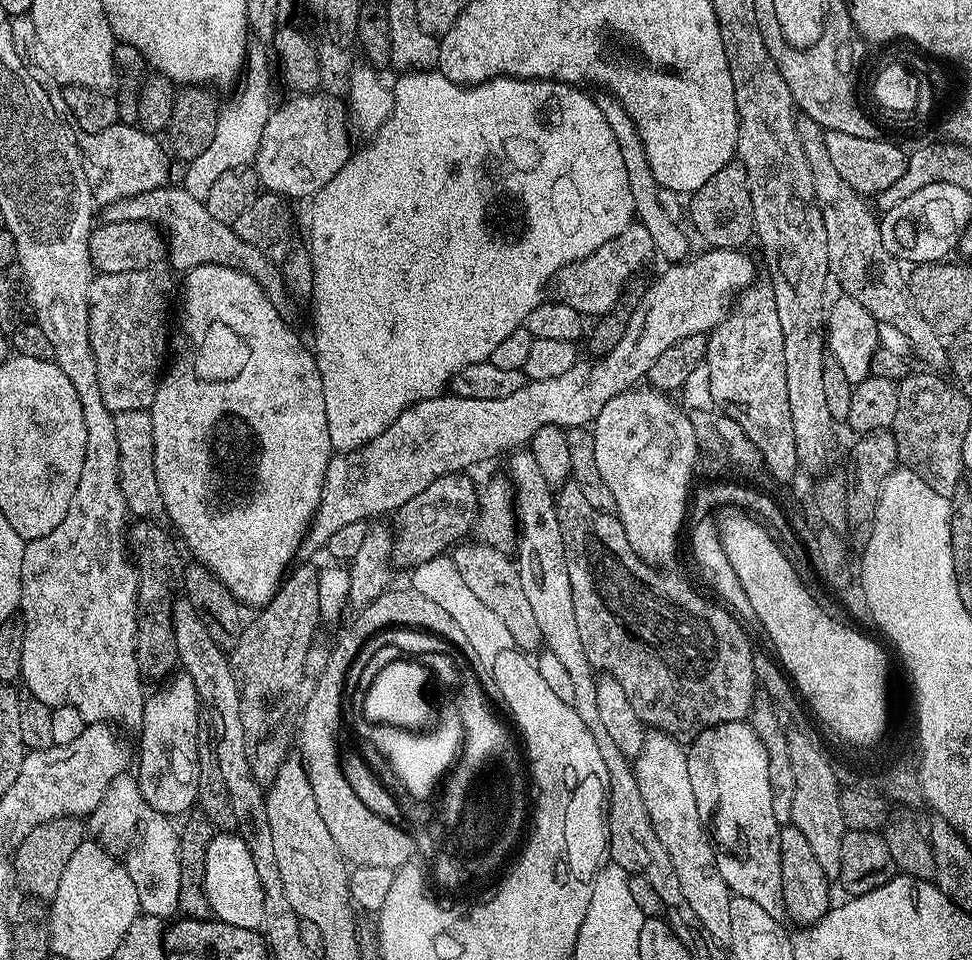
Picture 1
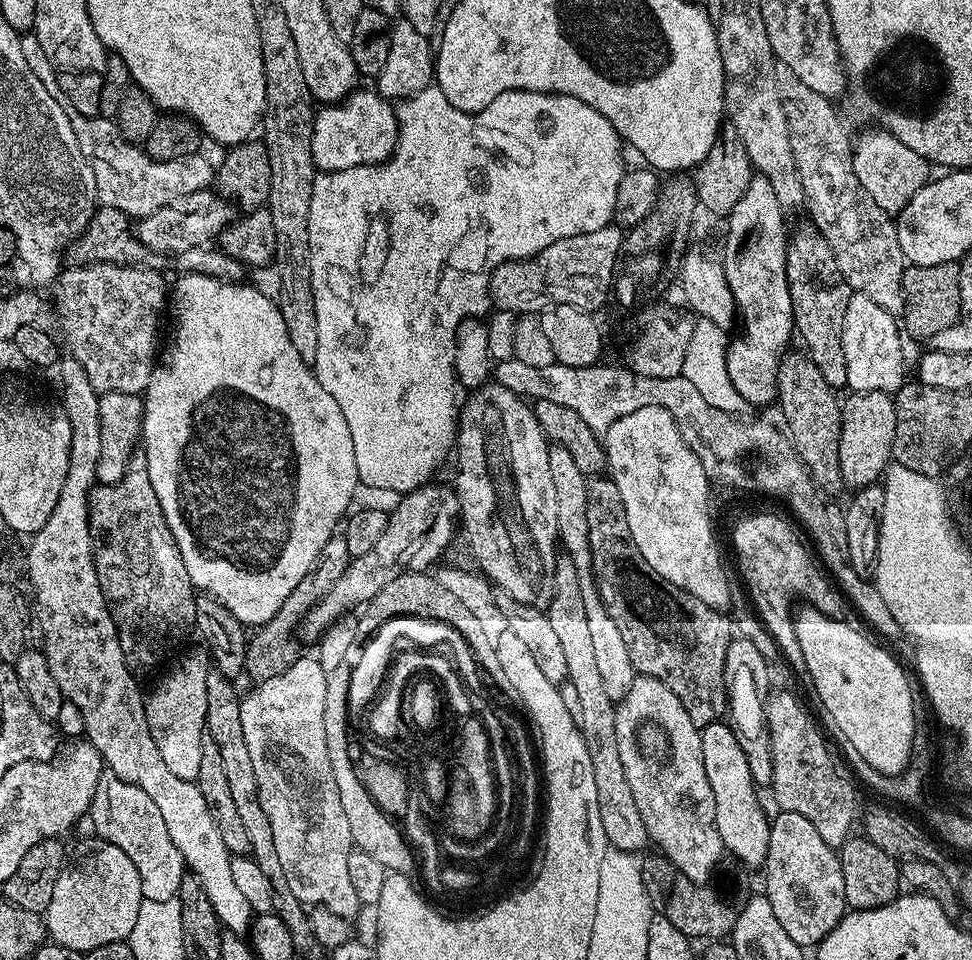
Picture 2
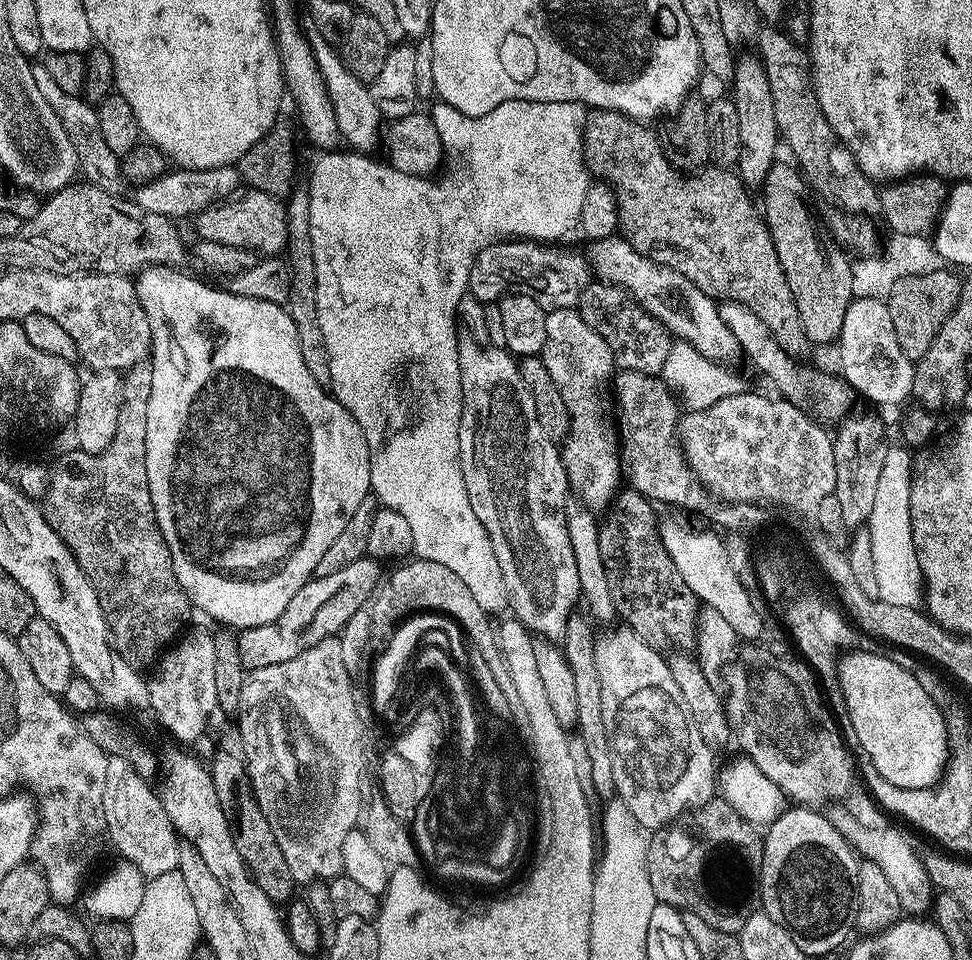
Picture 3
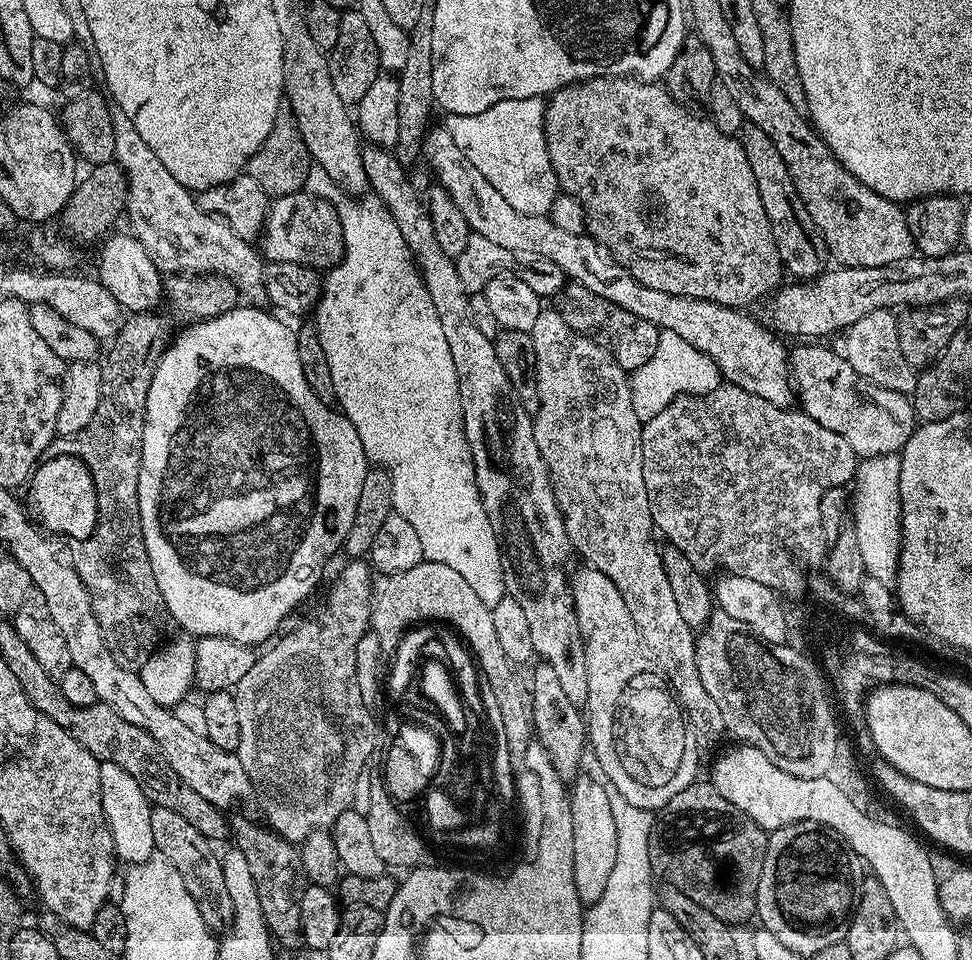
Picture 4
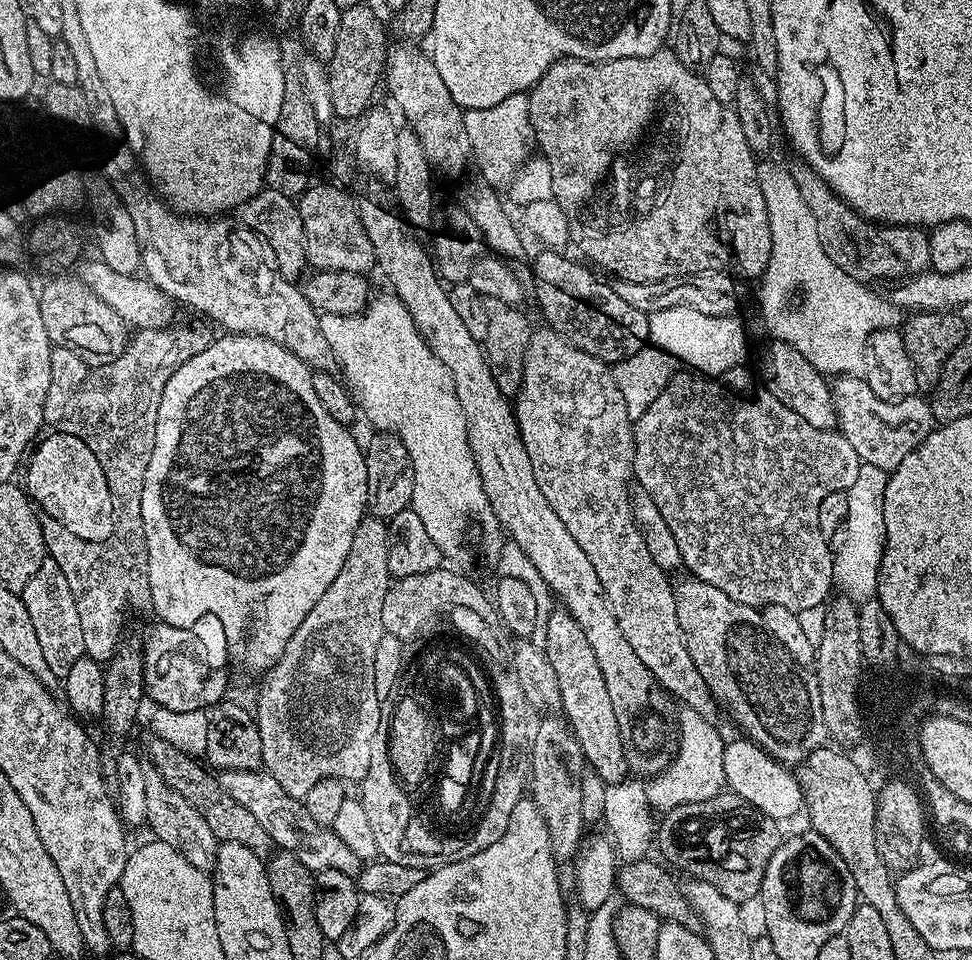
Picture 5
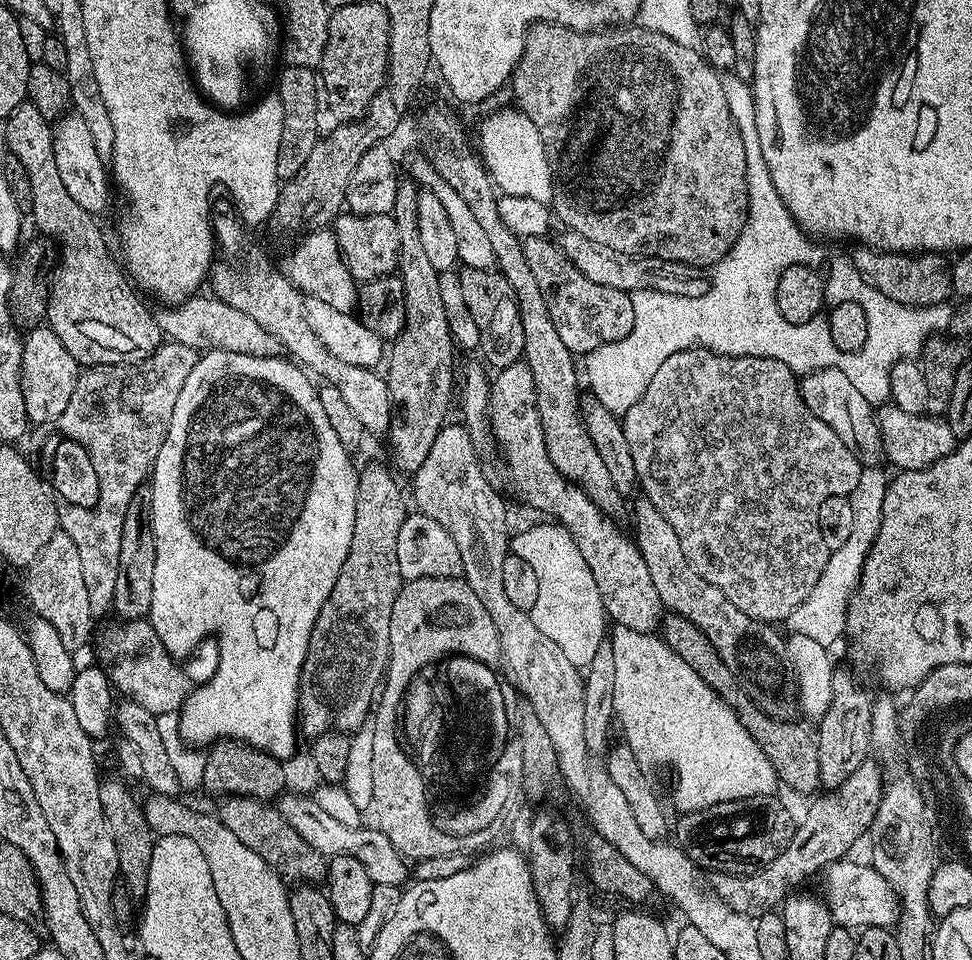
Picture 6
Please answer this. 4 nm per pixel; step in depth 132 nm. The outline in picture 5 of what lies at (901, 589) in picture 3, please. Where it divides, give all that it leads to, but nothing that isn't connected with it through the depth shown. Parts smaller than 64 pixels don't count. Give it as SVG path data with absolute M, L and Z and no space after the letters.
M861 463L858 479L847 490L850 518L846 522L846 542L834 552L834 584L851 600L863 602L876 596L880 563L884 553L886 522L884 521L884 491L889 473L878 466Z

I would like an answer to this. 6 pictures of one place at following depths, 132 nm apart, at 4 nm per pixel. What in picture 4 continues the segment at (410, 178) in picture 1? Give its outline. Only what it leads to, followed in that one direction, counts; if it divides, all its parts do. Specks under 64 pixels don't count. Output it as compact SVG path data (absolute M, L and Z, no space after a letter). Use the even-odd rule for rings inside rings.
M535 96L534 98L522 98L521 100L503 100L502 102L498 102L494 107L490 110L482 110L482 114L466 114L465 116L448 116L446 120L446 126L450 130L450 138L454 138L454 142L458 142L458 147L462 149L462 151L468 153L468 157L470 158L470 162L474 162L474 166L478 166L479 172L481 172L485 178L487 178L492 185L494 186L494 190L498 190L502 195L506 198L506 202L510 202L510 206L514 206L514 210L518 210L522 214L530 214L531 212L535 214L535 216L548 216L552 210L552 203L556 201L558 195L558 185L556 182L556 175L554 174L554 166L550 162L550 154L548 153L546 146L546 134L544 133L544 105L545 101L541 99L541 97ZM313 163L308 169L307 191L329 200L336 206L336 213L342 222L342 234L344 235L344 256L339 264L332 265L327 269L322 280L322 291L320 303L314 309L314 327L318 338L322 342L322 350L326 350L326 362L330 362L330 378L334 378L334 390L336 391L335 403L344 417L358 430L358 438L362 438L362 450L366 454L369 465L383 468L390 478L392 487L392 510L395 515L406 518L410 526L414 526L418 538L422 541L422 554L425 560L430 562L442 562L455 570L464 581L474 589L486 607L492 609L502 602L505 596L504 591L504 558L500 551L500 537L497 536L486 510L482 506L480 491L476 485L476 475L472 465L472 452L468 449L468 443L464 437L464 411L460 401L460 387L458 386L458 374L454 366L454 357L450 354L450 346L446 342L442 331L442 321L438 313L434 311L434 302L430 302L430 290L426 290L424 278L412 258L412 251L409 250L402 238L402 230L398 230L398 222L390 214L390 210L382 203L379 196L375 194L364 194L357 198L352 194L345 194L334 181L328 178L326 170L322 166Z

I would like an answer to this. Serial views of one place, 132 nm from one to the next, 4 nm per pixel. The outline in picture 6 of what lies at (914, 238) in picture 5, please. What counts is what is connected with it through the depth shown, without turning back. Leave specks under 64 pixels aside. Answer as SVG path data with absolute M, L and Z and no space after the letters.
M867 246L853 248L856 249L850 252L850 259L861 278L894 302L921 308L943 304L953 295L952 266L947 255L938 252L886 252Z

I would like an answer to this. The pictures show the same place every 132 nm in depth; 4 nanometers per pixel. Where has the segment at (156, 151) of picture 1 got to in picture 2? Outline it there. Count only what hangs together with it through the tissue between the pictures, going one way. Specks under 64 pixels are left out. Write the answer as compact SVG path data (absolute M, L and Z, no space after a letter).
M57 95L56 101L58 106L62 106L66 118L70 118L74 138L78 138L82 154L94 170L96 198L103 207L118 210L129 218L143 218L154 214L154 210L162 210L162 206L174 202L174 198L213 187L216 168L204 154L174 158L170 162L155 160L148 156L141 145L122 138L115 119L78 114L78 110L74 110L74 106L70 106L70 101L62 95Z

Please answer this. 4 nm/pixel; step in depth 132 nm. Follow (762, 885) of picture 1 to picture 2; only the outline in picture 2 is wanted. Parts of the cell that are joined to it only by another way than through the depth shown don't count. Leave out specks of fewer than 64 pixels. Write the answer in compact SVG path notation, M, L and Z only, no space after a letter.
M727 723L707 724L701 731L702 762L710 790L716 803L716 829L722 838L725 849L733 852L738 859L750 867L759 869L764 863L770 842L770 820L760 809L760 800L756 797L758 786L750 778L750 766L746 766L746 754Z

